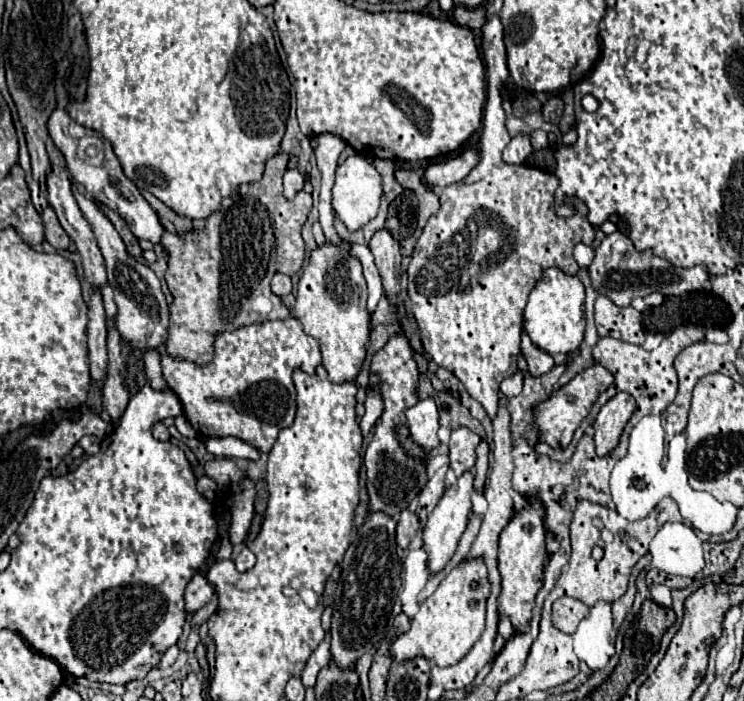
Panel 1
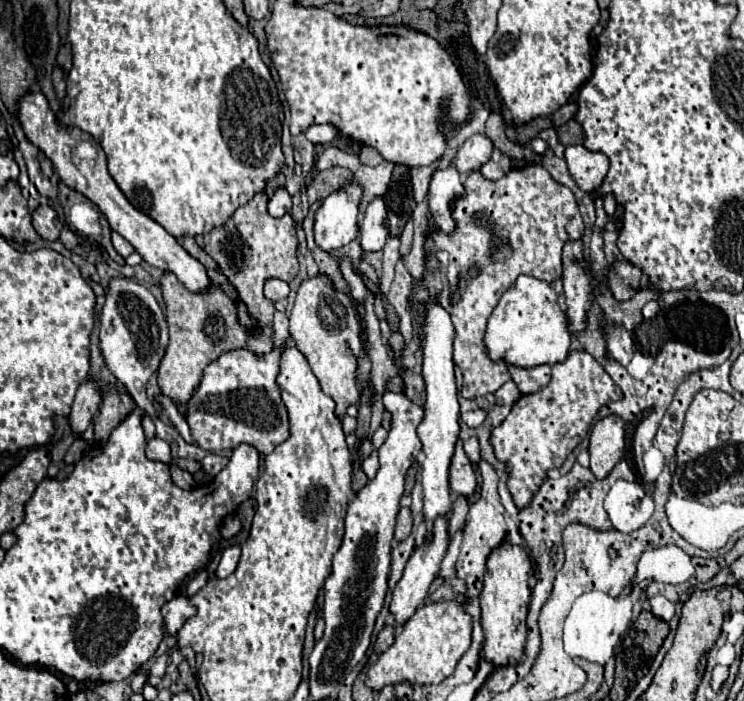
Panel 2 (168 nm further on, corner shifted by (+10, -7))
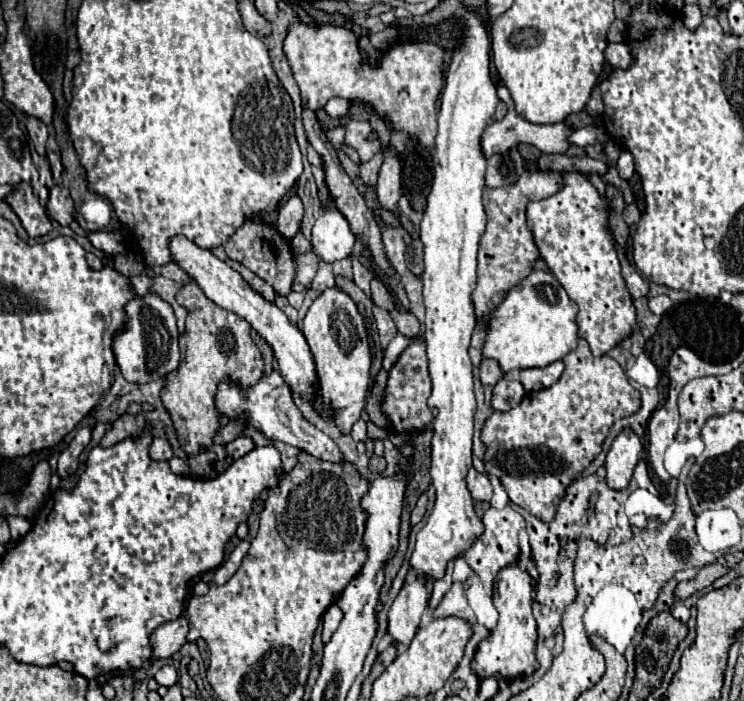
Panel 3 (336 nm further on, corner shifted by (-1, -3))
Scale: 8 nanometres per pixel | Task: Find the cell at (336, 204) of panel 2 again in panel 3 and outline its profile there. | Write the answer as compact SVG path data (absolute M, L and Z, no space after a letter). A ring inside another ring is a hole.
M324 210L324 214L314 222L312 228L312 250L314 254L332 264L336 260L344 260L352 254L352 246L356 236L352 234L346 218L338 210Z

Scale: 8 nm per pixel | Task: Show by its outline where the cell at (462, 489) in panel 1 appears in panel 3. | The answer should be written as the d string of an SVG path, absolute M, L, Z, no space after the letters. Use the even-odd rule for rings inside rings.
M420 578L406 580L388 612L388 634L396 646L406 648L412 642L420 626L422 612L428 606L428 598L430 594L426 592L426 586L420 582Z

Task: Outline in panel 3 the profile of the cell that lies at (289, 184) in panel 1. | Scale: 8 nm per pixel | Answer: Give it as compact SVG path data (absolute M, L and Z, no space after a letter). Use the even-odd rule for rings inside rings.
M292 196L292 198L278 210L276 230L278 230L286 240L292 240L294 234L300 230L302 216L304 216L302 200L300 200L298 196Z

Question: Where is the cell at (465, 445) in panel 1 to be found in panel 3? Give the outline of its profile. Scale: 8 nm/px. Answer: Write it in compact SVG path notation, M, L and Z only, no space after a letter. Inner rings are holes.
M470 468L466 480L468 480L468 490L470 490L474 502L490 502L494 488L492 488L490 480L486 478L486 474L480 474L474 468Z

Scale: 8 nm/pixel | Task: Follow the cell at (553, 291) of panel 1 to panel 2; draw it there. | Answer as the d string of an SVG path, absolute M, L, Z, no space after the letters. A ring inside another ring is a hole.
M519 276L489 316L485 334L489 358L505 360L521 368L565 362L571 348L571 332L567 328L567 316L561 312L557 300L559 296L547 282L533 276Z

